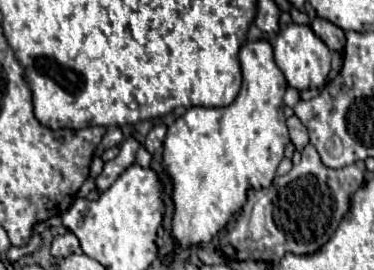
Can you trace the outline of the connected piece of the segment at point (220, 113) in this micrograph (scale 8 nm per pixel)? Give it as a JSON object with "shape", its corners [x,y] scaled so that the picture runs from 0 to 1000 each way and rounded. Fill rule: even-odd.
{"shape":[[[714,144],[666,152],[639,189],[644,263],[650,263],[650,322],[634,367],[607,396],[505,396],[495,426],[468,441],[468,456],[447,478],[436,596],[463,663],[463,878],[489,907],[527,907],[564,893],[586,848],[607,833],[607,819],[634,789],[671,693],[714,693],[725,685],[741,611],[757,589],[757,552],[773,522],[773,493],[762,470],[757,426],[757,352],[767,330],[767,300],[751,256],[735,241],[730,181]]]}

